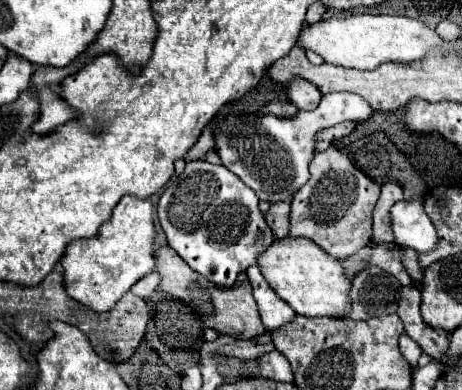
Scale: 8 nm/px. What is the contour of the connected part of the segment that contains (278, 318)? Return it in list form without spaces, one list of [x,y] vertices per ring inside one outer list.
[[[250,266],[250,270],[246,270],[246,276],[252,284],[254,300],[258,302],[260,318],[266,330],[280,328],[294,318],[294,310],[282,298],[278,298],[278,294],[268,286],[258,266]]]

